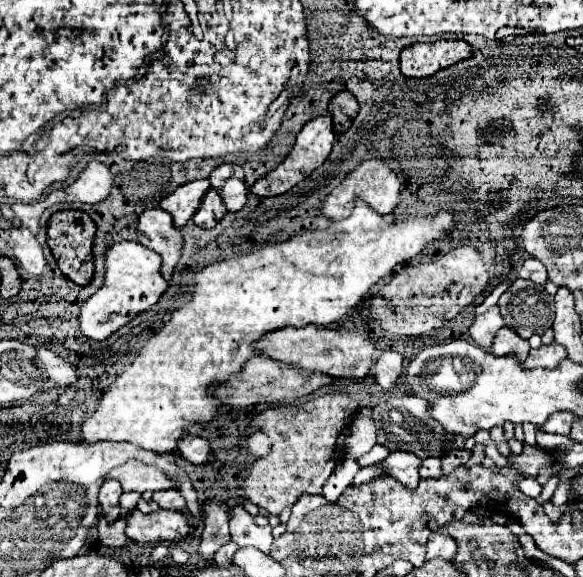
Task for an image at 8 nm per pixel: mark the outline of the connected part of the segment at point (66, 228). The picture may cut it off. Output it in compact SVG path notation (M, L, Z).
M75 209L57 211L51 215L47 223L47 245L55 257L55 263L59 271L77 285L87 285L93 277L93 257L91 257L93 237L95 237L95 223L83 211Z

